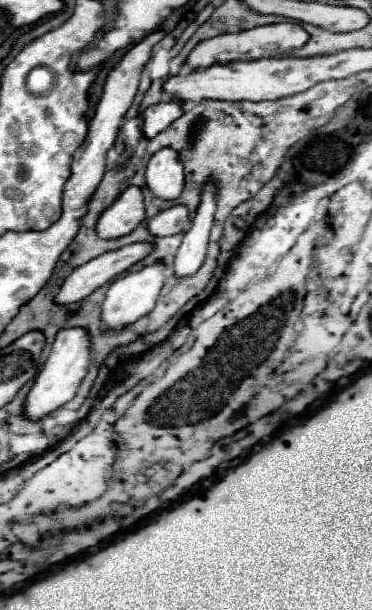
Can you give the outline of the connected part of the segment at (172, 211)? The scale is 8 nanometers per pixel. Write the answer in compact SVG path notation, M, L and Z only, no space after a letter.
M174 205L162 213L158 213L148 229L156 237L166 237L166 235L176 235L184 231L184 223L188 223L188 207L186 205Z

